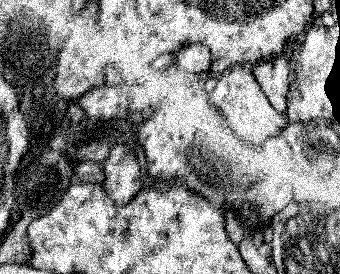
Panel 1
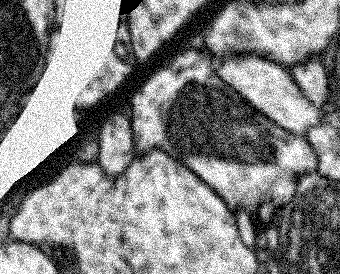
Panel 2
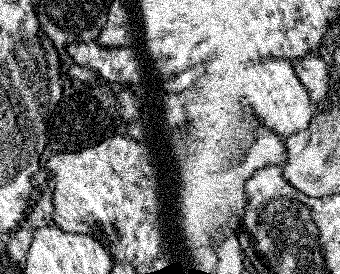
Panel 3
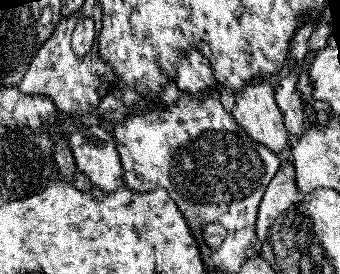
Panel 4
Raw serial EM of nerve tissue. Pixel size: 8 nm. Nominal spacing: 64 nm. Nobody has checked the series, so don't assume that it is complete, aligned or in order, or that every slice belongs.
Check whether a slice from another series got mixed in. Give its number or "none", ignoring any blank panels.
none

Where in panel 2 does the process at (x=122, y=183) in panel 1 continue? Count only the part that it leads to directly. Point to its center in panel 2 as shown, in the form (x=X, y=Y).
(x=115, y=148)

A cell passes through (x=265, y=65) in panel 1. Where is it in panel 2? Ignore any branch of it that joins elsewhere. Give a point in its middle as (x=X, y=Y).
(x=311, y=76)

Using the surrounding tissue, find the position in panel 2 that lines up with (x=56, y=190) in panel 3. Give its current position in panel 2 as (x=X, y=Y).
(x=14, y=215)

